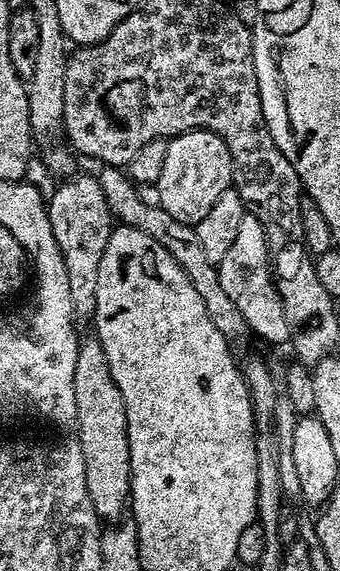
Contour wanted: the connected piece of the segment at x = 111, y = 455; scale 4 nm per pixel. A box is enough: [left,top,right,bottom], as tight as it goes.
[72,336,130,524]

